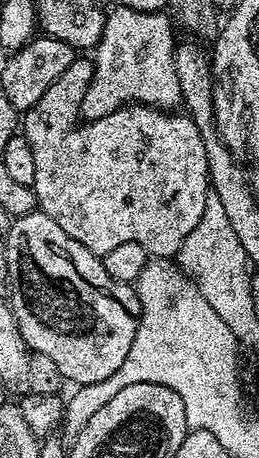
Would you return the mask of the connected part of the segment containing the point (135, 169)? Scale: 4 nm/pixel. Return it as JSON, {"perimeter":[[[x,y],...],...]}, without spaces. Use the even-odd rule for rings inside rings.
{"perimeter":[[[86,55],[75,56],[72,67],[68,67],[68,71],[64,71],[64,75],[60,75],[60,79],[56,79],[56,83],[52,83],[52,87],[48,87],[48,91],[44,91],[40,103],[36,103],[30,109],[25,110],[24,116],[21,118],[21,136],[26,138],[28,147],[32,147],[32,155],[36,158],[36,179],[32,188],[38,200],[37,208],[41,212],[47,213],[52,219],[56,219],[56,223],[60,223],[64,235],[72,235],[72,239],[76,239],[76,243],[88,247],[88,251],[93,253],[101,255],[113,251],[116,247],[120,247],[120,243],[140,243],[140,247],[144,247],[151,258],[177,258],[184,239],[188,239],[188,235],[192,235],[192,230],[196,228],[196,223],[200,223],[200,215],[204,215],[206,196],[212,192],[208,155],[204,151],[204,139],[200,135],[194,120],[185,112],[156,109],[149,105],[137,103],[123,104],[122,108],[117,109],[112,115],[104,115],[104,119],[79,123],[84,91],[88,91],[93,77],[93,60]]]}

